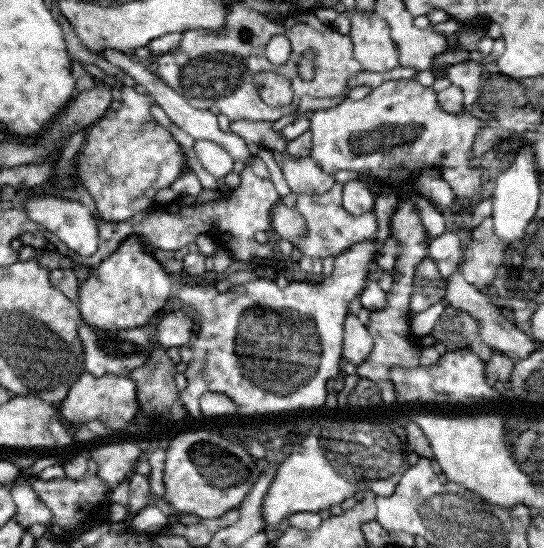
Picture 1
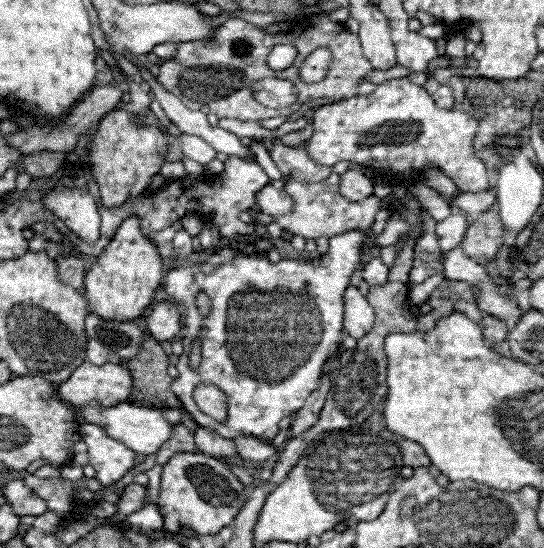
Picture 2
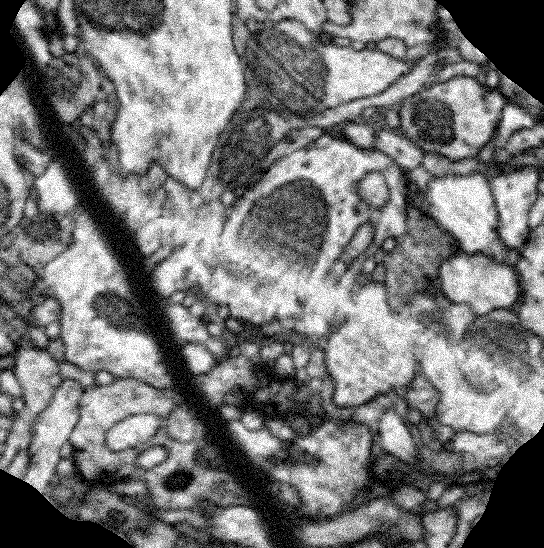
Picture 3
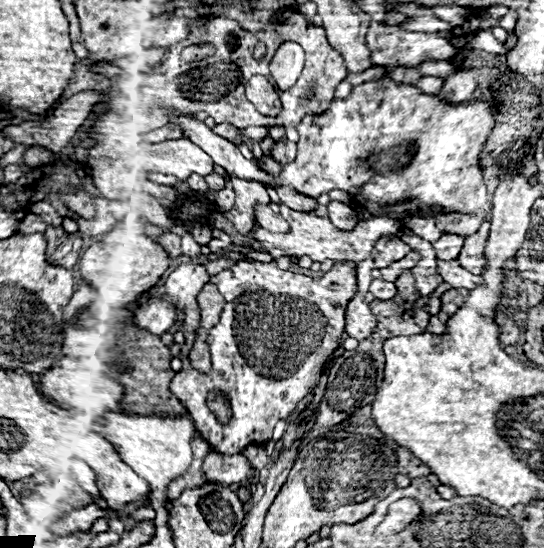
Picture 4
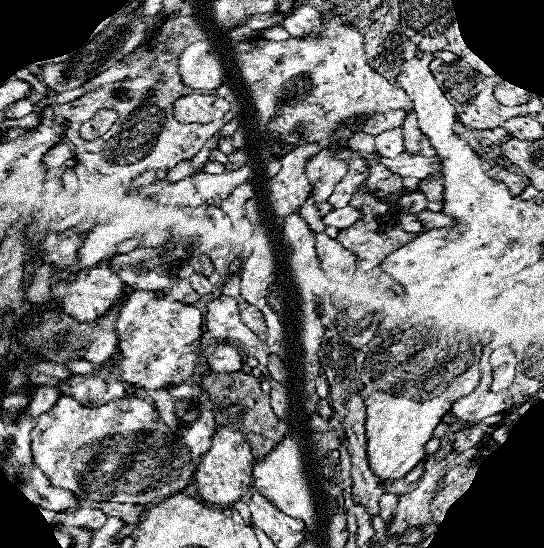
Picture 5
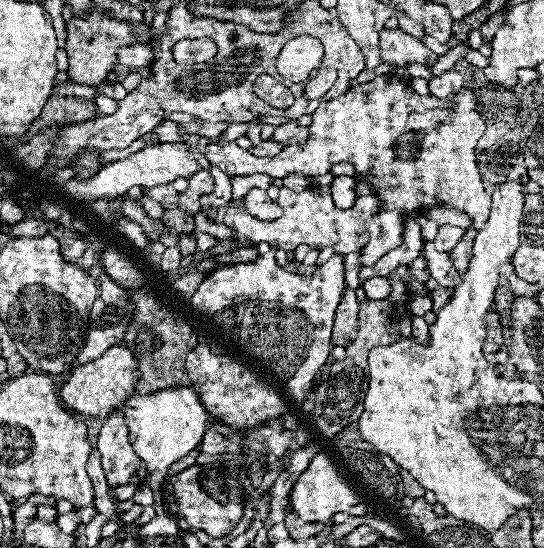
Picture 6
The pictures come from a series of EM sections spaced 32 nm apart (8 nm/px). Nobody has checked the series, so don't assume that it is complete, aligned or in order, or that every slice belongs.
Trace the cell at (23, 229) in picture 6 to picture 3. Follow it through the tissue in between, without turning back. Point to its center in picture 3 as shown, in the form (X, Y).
(444, 433)

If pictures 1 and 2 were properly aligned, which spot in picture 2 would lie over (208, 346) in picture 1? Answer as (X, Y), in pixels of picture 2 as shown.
(199, 340)

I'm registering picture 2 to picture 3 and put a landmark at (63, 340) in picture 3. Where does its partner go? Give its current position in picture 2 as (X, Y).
(416, 85)

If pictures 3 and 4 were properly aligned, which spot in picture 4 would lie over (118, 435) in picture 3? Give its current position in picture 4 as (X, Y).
(293, 55)

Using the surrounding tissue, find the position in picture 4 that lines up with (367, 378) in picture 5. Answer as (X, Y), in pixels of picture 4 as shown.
(306, 453)

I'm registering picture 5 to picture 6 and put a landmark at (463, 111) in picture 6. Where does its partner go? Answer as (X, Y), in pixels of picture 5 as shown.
(336, 33)

